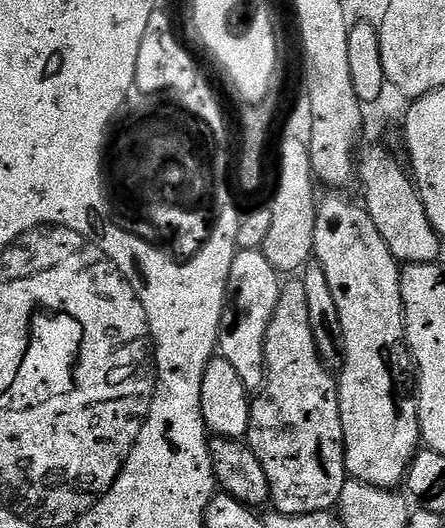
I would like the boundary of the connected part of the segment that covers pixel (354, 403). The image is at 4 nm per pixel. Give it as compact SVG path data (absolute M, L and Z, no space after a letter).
M329 194L317 206L313 255L327 274L327 286L335 298L335 310L339 310L339 322L343 326L345 364L339 370L337 393L341 403L341 421L345 435L345 471L352 479L371 487L393 490L406 479L422 447L421 427L415 395L415 365L405 343L405 307L401 293L402 265L387 250L383 234L375 230L375 222L365 213L360 203L352 204L341 194Z

